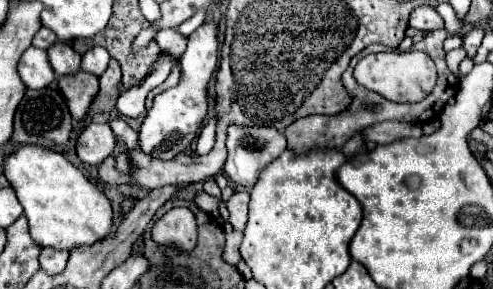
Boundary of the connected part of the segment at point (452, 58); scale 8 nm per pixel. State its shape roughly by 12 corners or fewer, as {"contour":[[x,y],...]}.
{"contour":[[463,48],[446,53],[448,68],[458,77],[458,66],[465,57]]}

